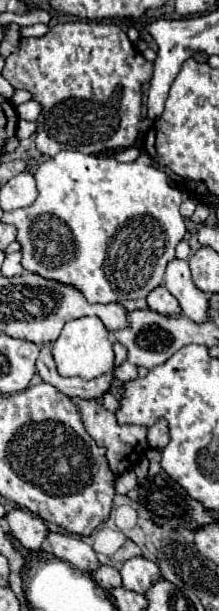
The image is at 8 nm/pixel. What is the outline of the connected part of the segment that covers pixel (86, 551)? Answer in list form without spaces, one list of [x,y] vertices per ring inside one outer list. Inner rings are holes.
[[[50,533],[48,543],[52,547],[52,553],[58,559],[70,563],[72,567],[76,567],[84,573],[94,573],[100,567],[100,561],[98,561],[94,549],[88,543],[80,541],[80,537],[66,535],[66,533]]]

